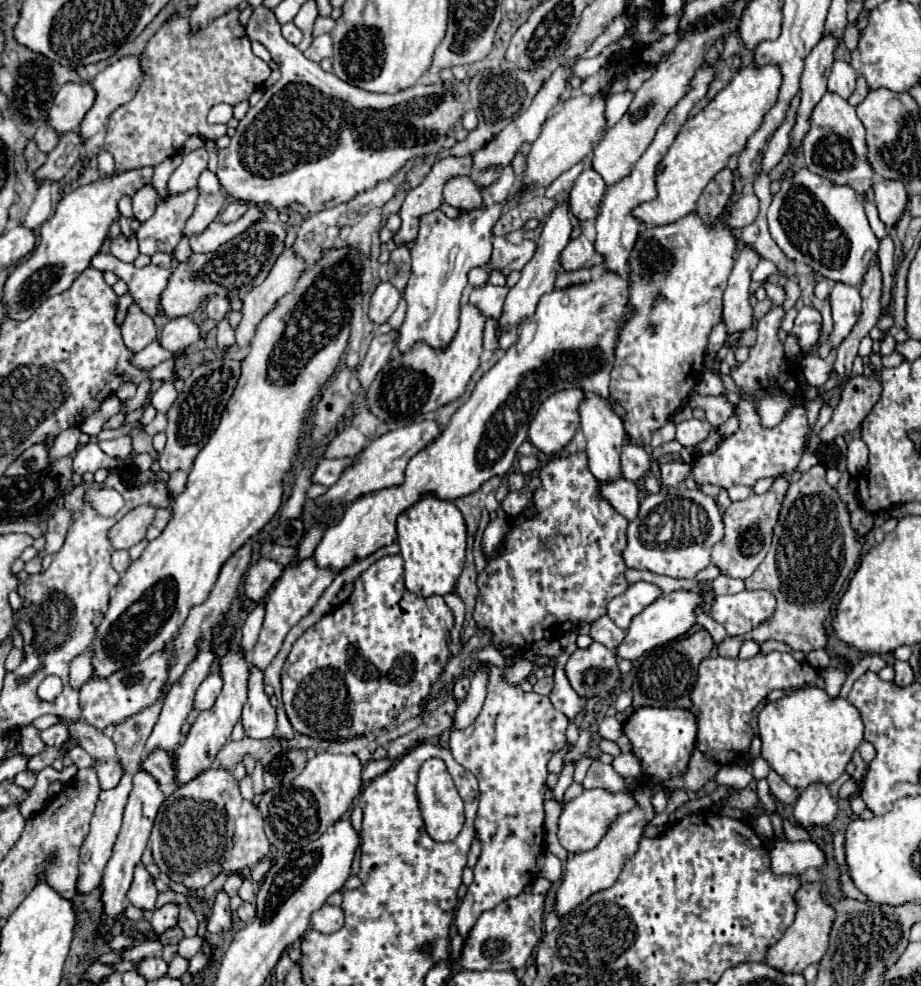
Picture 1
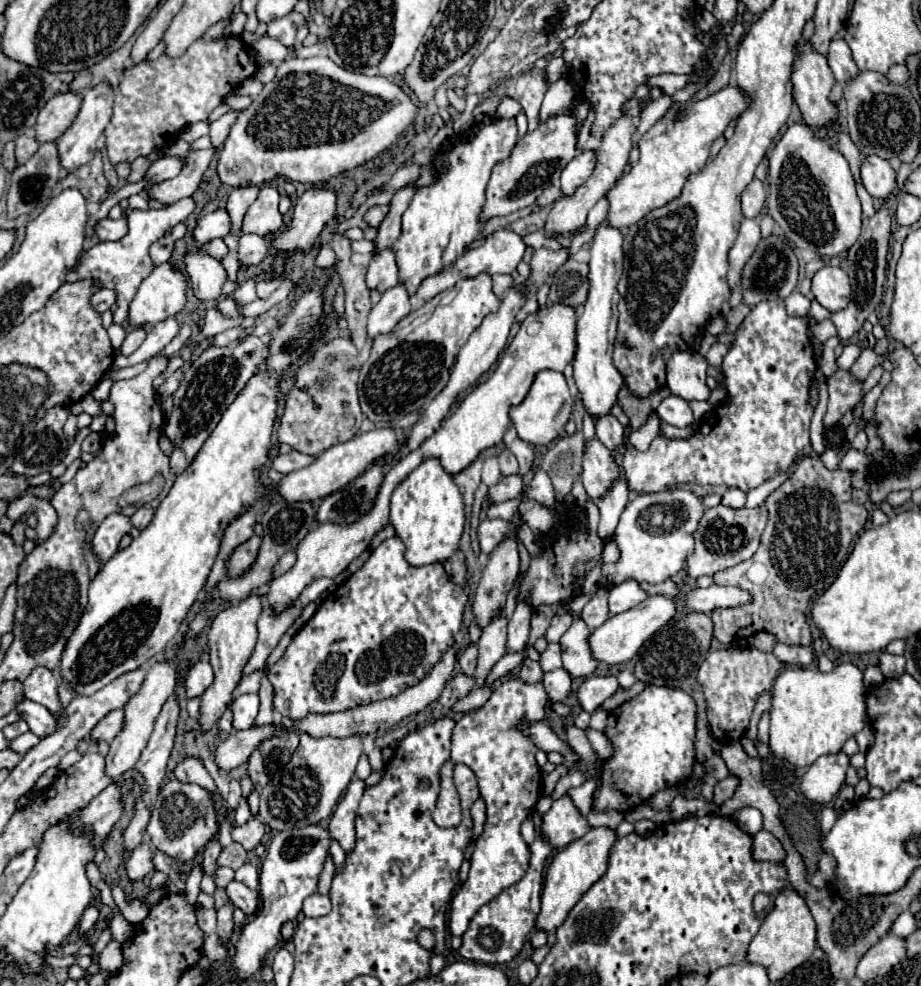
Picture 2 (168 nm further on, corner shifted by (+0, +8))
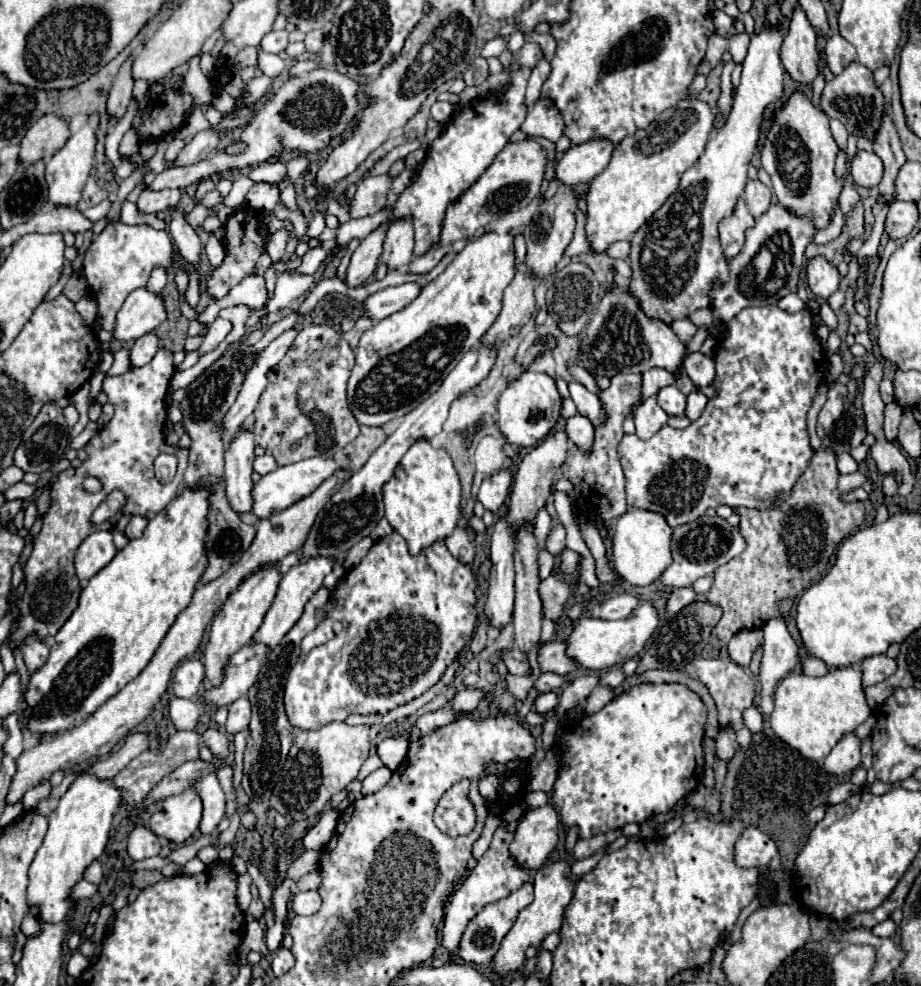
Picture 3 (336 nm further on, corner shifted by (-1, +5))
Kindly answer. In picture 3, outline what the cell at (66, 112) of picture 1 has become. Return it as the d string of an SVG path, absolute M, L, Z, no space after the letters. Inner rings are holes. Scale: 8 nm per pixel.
M46 114L42 116L24 136L22 150L20 150L20 164L30 166L32 162L44 158L52 158L56 150L64 146L64 142L70 138L70 126L68 120L58 114Z

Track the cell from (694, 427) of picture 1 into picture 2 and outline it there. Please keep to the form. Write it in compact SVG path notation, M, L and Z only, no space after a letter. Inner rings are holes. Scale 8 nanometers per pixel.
M669 395L665 397L659 407L657 407L659 417L675 427L685 427L693 421L693 411L689 407L689 403L685 399L679 399L677 395Z

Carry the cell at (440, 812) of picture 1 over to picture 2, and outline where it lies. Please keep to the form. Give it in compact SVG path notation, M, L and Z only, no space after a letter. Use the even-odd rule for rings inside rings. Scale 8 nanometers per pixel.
M509 679L493 691L489 701L481 709L469 711L457 721L451 757L440 769L441 785L433 819L439 827L455 827L461 823L460 798L453 783L453 770L455 765L463 763L475 773L479 781L479 791L487 805L487 821L485 831L477 839L475 851L471 855L469 877L451 901L451 935L463 935L477 909L495 899L503 889L517 883L527 871L529 847L523 841L519 827L541 797L541 775L535 761L535 743L525 737L515 725L521 719L525 719L527 723L543 721L547 705L549 697L541 683L529 685L521 679Z

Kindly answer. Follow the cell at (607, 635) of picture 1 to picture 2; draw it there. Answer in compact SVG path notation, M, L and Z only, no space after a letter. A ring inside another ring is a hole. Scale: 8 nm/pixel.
M601 587L601 589L591 597L591 601L585 605L585 609L581 611L581 617L583 617L583 621L587 623L589 629L597 629L597 627L609 617L607 595L609 595L609 589L607 589L607 587Z

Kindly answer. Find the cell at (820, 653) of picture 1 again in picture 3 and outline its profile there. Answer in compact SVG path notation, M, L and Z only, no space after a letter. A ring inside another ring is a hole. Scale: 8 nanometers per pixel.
M770 620L764 628L764 656L760 666L760 712L770 716L774 710L774 688L784 674L800 664L800 648L782 620Z

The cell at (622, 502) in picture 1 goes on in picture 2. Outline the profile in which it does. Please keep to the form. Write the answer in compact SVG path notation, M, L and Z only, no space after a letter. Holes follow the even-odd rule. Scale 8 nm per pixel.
M599 439L585 441L581 467L583 467L583 473L581 473L583 487L587 489L587 495L593 501L599 499L619 477L619 467L611 457L611 451L607 451L607 447L599 443Z

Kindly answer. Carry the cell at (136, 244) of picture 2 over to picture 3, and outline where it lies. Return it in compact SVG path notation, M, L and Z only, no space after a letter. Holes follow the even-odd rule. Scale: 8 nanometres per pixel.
M122 222L108 224L106 230L90 244L88 254L84 258L84 274L92 288L92 294L98 302L98 312L104 318L102 328L112 332L116 324L116 312L124 304L126 296L146 286L148 274L152 272L154 264L170 268L172 266L172 252L174 246L170 238L158 238L158 232L146 224L142 226L128 226Z

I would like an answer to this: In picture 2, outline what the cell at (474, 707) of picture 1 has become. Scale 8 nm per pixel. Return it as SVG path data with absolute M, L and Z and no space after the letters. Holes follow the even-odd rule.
M501 611L491 619L491 623L483 629L483 635L477 643L479 659L477 659L477 685L481 687L491 667L505 655L505 637L507 637L507 615Z

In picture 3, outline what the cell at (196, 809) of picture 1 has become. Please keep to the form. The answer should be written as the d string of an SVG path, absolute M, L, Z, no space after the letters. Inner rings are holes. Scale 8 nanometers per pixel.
M188 788L176 796L168 796L156 804L156 812L150 818L150 830L158 838L164 838L174 844L184 844L186 840L190 840L194 836L194 832L200 826L200 820L202 820L202 800L194 788Z

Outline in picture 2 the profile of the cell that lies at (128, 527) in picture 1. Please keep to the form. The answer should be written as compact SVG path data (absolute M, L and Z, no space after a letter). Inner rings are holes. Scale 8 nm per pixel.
M113 513L107 519L103 519L103 523L97 527L93 539L91 539L91 551L95 551L95 557L99 557L99 561L109 561L119 547L119 541L125 533L131 531L131 521L129 517L121 515L121 513Z

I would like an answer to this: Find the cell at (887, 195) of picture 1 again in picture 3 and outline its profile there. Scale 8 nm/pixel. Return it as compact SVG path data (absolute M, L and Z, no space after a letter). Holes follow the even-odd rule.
M858 152L856 158L852 160L852 178L856 186L864 188L876 188L882 180L884 166L880 158L874 152Z

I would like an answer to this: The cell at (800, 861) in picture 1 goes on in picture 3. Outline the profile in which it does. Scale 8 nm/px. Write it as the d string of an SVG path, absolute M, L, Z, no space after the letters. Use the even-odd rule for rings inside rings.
M748 826L736 842L736 864L742 868L766 868L778 856L778 848L770 836L756 826Z

